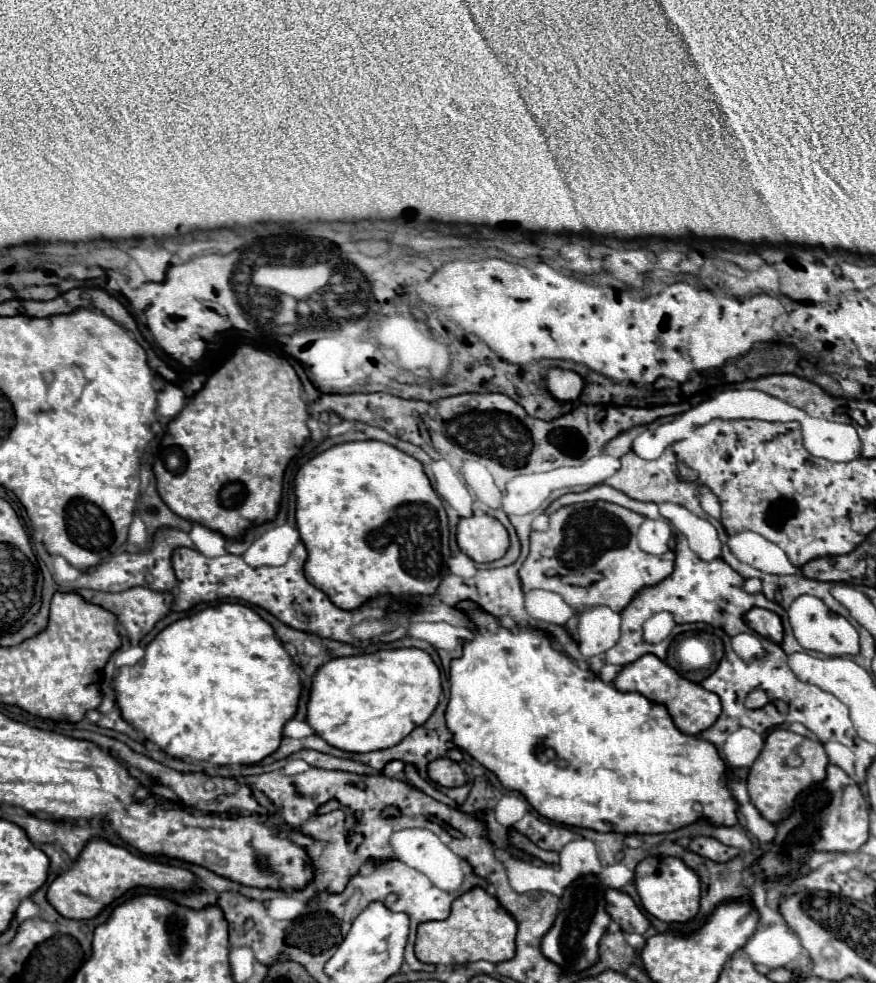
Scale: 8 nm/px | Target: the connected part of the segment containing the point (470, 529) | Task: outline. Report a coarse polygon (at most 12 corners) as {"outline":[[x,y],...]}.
{"outline":[[485,512],[459,520],[457,544],[471,560],[505,556],[509,536]]}

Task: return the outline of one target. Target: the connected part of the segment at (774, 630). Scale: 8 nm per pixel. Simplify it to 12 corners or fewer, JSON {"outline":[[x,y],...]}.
{"outline":[[765,608],[743,616],[757,634],[781,644],[781,618]]}

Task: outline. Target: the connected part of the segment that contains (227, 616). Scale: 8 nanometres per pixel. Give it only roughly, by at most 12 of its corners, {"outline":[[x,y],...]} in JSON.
{"outline":[[223,602],[119,668],[123,720],[227,766],[279,748],[301,680]]}

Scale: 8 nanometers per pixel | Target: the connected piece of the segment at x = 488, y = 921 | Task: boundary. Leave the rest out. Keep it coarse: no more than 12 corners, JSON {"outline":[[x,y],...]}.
{"outline":[[475,886],[419,924],[427,964],[515,956],[517,924]]}

